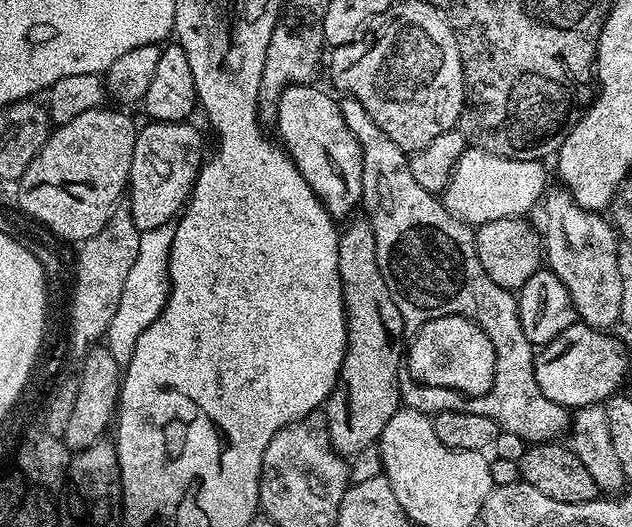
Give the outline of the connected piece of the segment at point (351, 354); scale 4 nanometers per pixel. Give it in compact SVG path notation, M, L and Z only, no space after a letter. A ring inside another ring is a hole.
M352 219L352 224L339 233L337 260L347 311L347 353L339 381L325 405L332 447L344 458L353 458L361 450L372 447L389 418L397 414L401 406L399 378L405 364L401 310L397 310L397 302L389 294L381 266L377 266L377 238L373 238L371 221L362 219Z

